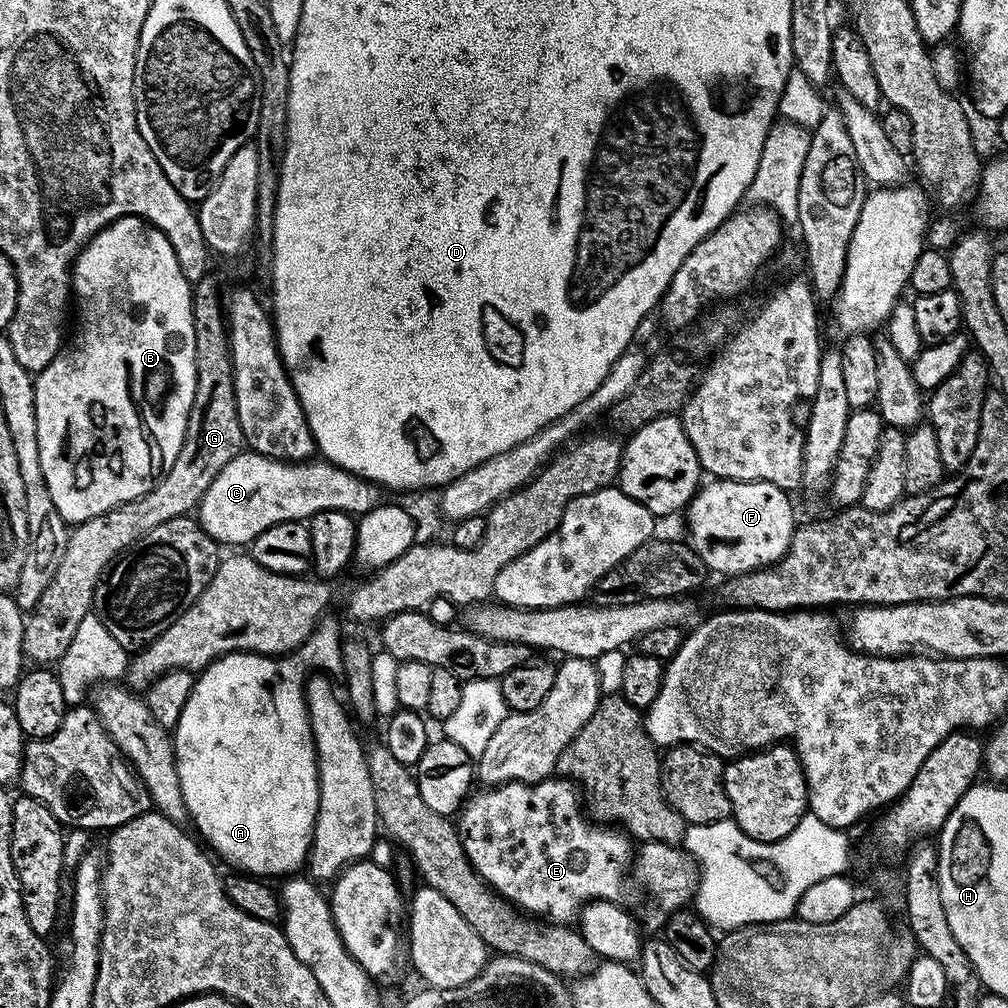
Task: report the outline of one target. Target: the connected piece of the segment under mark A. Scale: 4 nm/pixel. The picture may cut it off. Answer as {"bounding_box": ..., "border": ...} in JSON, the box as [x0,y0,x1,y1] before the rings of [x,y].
{"bounding_box":[174,614,344,878],"border":[[[326,614],[308,636],[306,642],[300,644],[295,652],[285,653],[279,658],[260,656],[256,652],[231,652],[217,658],[213,664],[209,664],[196,676],[196,685],[186,702],[186,710],[182,710],[182,718],[178,718],[176,723],[174,729],[176,773],[178,774],[178,782],[182,786],[182,798],[188,807],[191,823],[196,823],[197,829],[195,828],[195,831],[202,837],[203,843],[217,857],[220,855],[232,867],[229,869],[235,870],[237,873],[257,878],[270,878],[268,876],[288,878],[299,873],[296,872],[299,868],[301,871],[305,867],[308,851],[312,845],[312,831],[316,825],[318,794],[320,793],[318,790],[318,774],[316,773],[316,747],[312,737],[312,727],[308,721],[307,677],[314,671],[328,674],[333,674],[332,672],[338,674],[343,671],[341,666],[341,646],[344,641],[344,634],[342,634],[341,622],[332,615]]]}

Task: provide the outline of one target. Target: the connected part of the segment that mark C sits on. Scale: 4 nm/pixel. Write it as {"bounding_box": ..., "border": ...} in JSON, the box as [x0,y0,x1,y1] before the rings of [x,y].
{"bounding_box":[198,450,382,546],"border":[[[245,450],[239,452],[230,462],[226,462],[226,466],[222,466],[222,470],[218,470],[218,478],[214,478],[214,482],[210,482],[206,494],[200,499],[198,519],[200,527],[221,545],[244,544],[244,546],[248,546],[263,532],[270,530],[270,526],[292,524],[297,522],[296,520],[307,522],[314,514],[318,514],[322,510],[342,510],[355,514],[357,517],[364,516],[381,505],[380,492],[382,493],[381,485],[374,484],[371,480],[361,480],[353,472],[348,472],[336,464],[330,464],[323,458],[289,462]]]}

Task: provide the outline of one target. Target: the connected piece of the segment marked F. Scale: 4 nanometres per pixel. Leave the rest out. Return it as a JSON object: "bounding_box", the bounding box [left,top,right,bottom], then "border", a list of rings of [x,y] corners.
{"bounding_box":[686,479,798,578],"border":[[[709,479],[686,509],[688,532],[692,535],[690,547],[702,558],[709,573],[721,572],[724,578],[777,564],[798,527],[788,496],[791,495],[785,489],[761,480]]]}

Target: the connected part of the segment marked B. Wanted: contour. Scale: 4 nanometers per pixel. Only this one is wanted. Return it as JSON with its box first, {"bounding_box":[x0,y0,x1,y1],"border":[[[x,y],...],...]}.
{"bounding_box":[35,216,196,526],"border":[[[123,216],[118,218],[113,224],[107,224],[94,237],[84,245],[84,249],[77,254],[76,263],[72,265],[72,287],[71,295],[74,297],[74,320],[76,316],[76,333],[71,333],[70,339],[61,347],[60,352],[43,370],[35,373],[36,382],[36,413],[38,414],[38,450],[42,458],[42,474],[46,478],[46,486],[50,490],[50,498],[54,498],[54,506],[58,506],[58,514],[62,514],[65,524],[75,526],[86,522],[90,518],[100,516],[104,512],[109,512],[112,508],[117,508],[120,504],[125,504],[131,500],[137,500],[139,496],[144,496],[154,485],[160,483],[160,479],[168,473],[170,466],[174,466],[174,458],[178,458],[178,450],[182,450],[182,442],[186,434],[186,422],[190,414],[190,406],[194,402],[194,390],[196,389],[196,351],[194,350],[194,318],[192,317],[192,293],[193,285],[182,274],[182,266],[178,266],[178,254],[174,254],[174,246],[170,246],[170,238],[162,230],[158,230],[154,225],[142,219],[140,216]]]}

